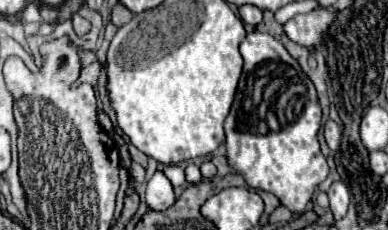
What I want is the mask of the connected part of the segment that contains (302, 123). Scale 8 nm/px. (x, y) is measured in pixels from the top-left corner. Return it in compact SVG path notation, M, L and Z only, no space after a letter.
M258 30L248 32L244 42L240 44L240 54L244 58L244 68L230 114L224 122L224 132L228 136L226 142L228 164L246 180L248 186L272 192L290 212L300 214L310 202L316 186L324 182L330 172L318 144L318 130L322 126L322 108L318 102L316 88L312 80L302 72L300 64L282 46L282 42L278 42L270 34L262 34Z

